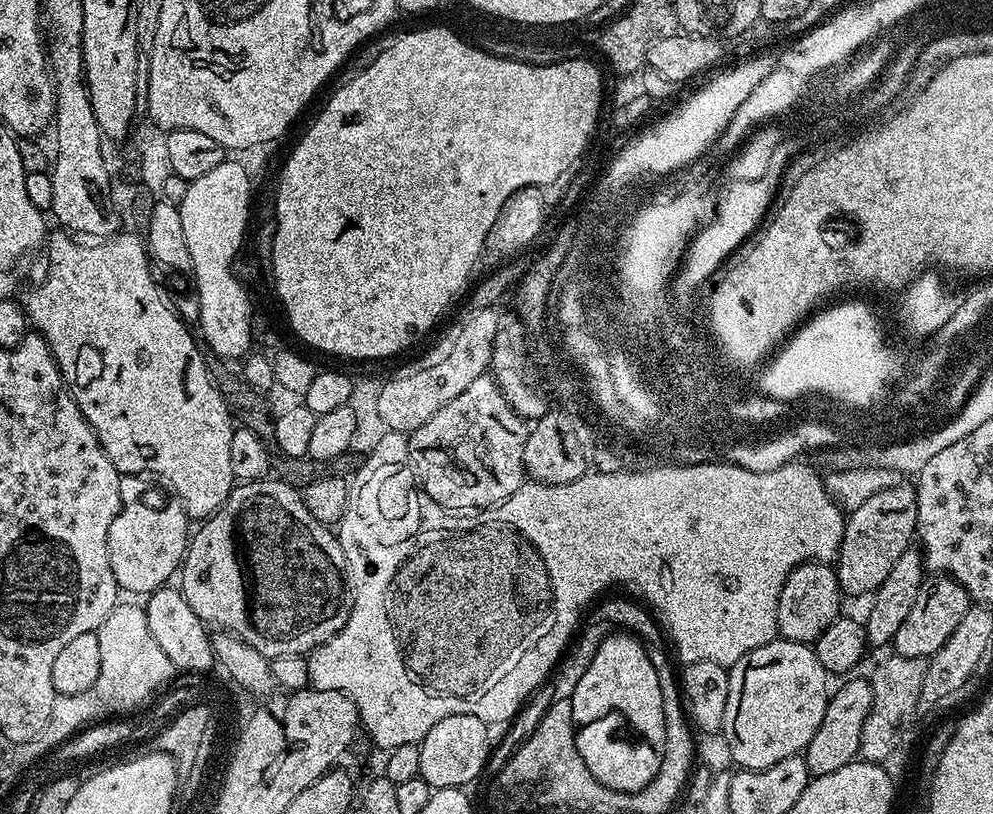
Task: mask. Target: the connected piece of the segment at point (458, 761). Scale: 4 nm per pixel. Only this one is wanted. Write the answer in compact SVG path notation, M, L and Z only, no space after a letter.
M450 714L442 718L442 722L435 724L424 739L419 741L420 745L420 775L426 783L434 790L437 788L464 788L475 778L484 772L484 763L488 761L490 743L488 744L489 725L482 722L482 718L470 714Z

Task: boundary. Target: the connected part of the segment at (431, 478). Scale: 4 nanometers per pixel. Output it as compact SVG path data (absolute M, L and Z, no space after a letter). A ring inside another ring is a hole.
M485 374L474 378L474 382L470 382L470 386L466 386L466 390L462 390L462 394L458 394L458 398L454 398L450 402L446 402L446 406L442 406L442 410L438 410L438 414L434 414L434 418L430 418L430 422L426 422L422 426L415 428L407 437L408 448L418 458L418 469L420 475L420 482L423 489L428 493L430 498L437 501L442 507L449 512L457 512L456 510L466 510L474 508L473 510L481 510L491 508L497 504L503 503L509 496L512 496L520 485L525 483L526 473L524 469L523 452L526 450L527 438L530 428L526 420L515 412L510 401L506 399L503 391L496 383L496 379L492 374Z

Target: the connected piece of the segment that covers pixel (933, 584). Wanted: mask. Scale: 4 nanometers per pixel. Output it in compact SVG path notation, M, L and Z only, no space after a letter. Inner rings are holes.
M943 574L933 575L925 579L922 590L918 590L918 599L910 614L906 614L906 622L898 626L898 634L894 641L895 655L906 658L927 658L934 655L954 634L958 622L966 618L968 609L973 607L974 601L968 591L951 576Z

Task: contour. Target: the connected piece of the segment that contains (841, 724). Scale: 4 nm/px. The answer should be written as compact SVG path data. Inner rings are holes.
M856 678L845 679L845 684L829 695L822 726L814 730L814 738L810 738L810 742L804 747L802 755L812 776L834 774L834 770L842 770L842 766L851 764L859 757L862 728L872 705L872 686L867 679L852 679Z

